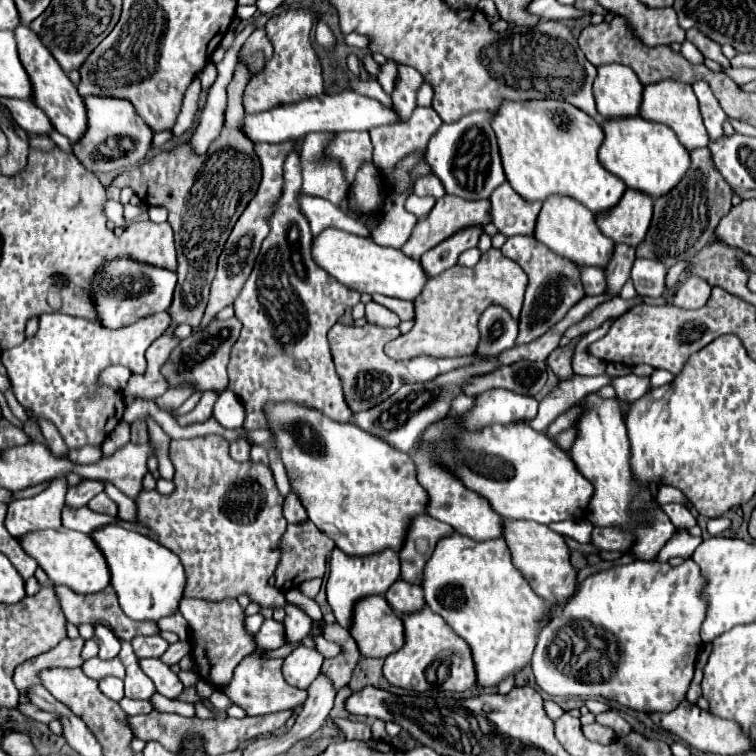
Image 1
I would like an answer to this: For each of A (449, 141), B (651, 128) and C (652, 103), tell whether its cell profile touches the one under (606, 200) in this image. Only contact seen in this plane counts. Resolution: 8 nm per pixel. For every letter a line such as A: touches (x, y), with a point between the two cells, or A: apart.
A: touches (498, 146)
B: touches (601, 162)
C: apart

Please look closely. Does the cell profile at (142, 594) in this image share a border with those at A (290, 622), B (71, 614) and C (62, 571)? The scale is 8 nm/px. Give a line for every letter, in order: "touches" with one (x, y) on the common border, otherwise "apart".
A: apart
B: touches (123, 610)
C: touches (103, 556)

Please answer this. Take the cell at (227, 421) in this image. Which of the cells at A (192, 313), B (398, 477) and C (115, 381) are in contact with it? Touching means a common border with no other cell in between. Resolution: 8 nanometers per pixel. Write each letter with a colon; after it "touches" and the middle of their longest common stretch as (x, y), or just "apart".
A: apart
B: apart
C: apart

